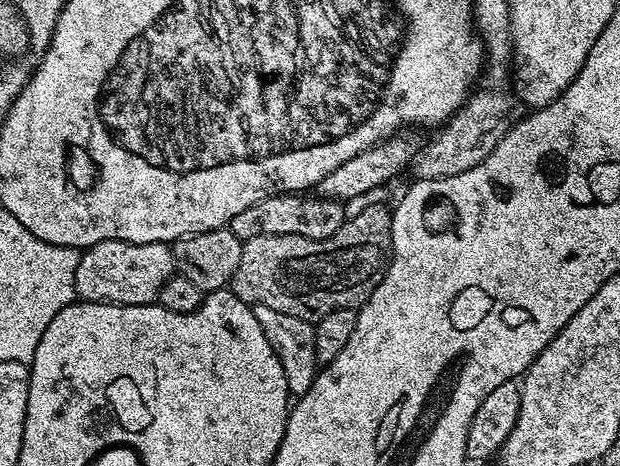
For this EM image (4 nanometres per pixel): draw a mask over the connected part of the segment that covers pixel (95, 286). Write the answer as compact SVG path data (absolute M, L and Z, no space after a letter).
M119 239L100 241L79 254L74 293L88 303L128 305L153 304L161 287L175 274L174 252L165 243L125 243Z

